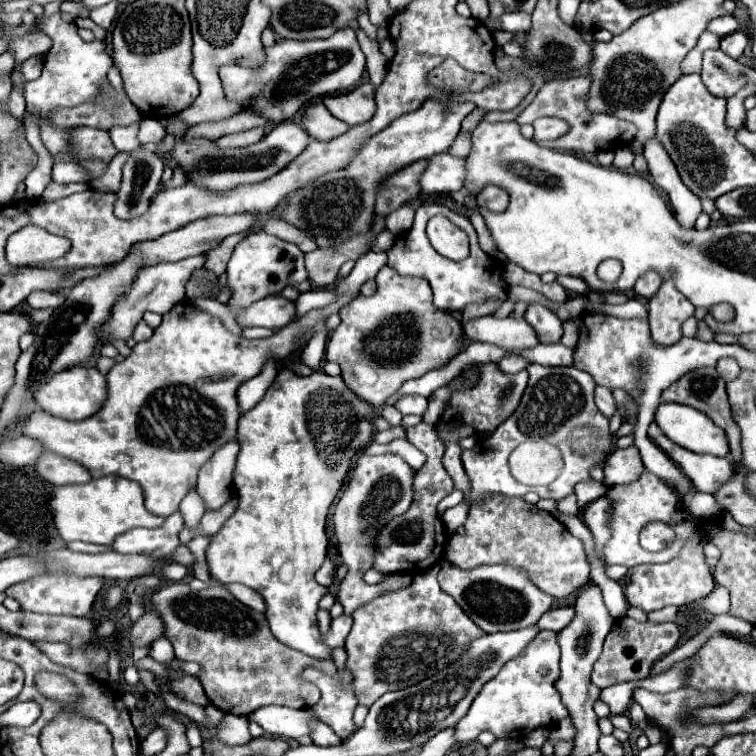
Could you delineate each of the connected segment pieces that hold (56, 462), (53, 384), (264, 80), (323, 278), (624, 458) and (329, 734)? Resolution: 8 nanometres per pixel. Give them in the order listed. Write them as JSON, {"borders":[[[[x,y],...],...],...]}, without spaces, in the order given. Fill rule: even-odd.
{"borders":[[[[44,452],[36,460],[34,468],[44,480],[48,480],[54,486],[84,484],[84,482],[88,482],[92,478],[90,472],[84,466],[80,466],[78,462],[68,460],[64,456],[58,456],[58,454],[52,454],[52,452]]],[[[74,366],[68,370],[62,370],[60,374],[54,374],[46,386],[40,386],[36,390],[36,404],[44,412],[64,418],[64,420],[84,420],[92,416],[94,412],[100,410],[104,398],[106,398],[106,378],[100,374],[96,368],[84,368],[84,366]]],[[[346,26],[344,30],[336,30],[332,38],[324,40],[312,40],[312,42],[292,42],[292,40],[278,40],[274,46],[266,48],[266,62],[258,70],[242,68],[242,66],[220,66],[220,80],[224,84],[224,92],[230,100],[246,104],[250,108],[258,108],[270,122],[278,124],[282,120],[292,118],[302,106],[306,106],[310,100],[334,92],[344,92],[354,88],[364,72],[366,58],[358,46],[358,40],[354,38],[354,30]]],[[[358,236],[350,238],[348,242],[342,242],[342,246],[328,246],[328,248],[316,248],[314,252],[306,254],[306,270],[308,280],[314,286],[326,288],[336,282],[338,268],[348,260],[358,260],[362,252],[370,250],[374,236]]],[[[636,446],[630,448],[614,448],[604,462],[604,486],[630,484],[644,472],[644,464],[640,460],[640,452]]],[[[320,720],[312,722],[312,734],[310,734],[312,742],[318,746],[338,746],[342,740]]]]}

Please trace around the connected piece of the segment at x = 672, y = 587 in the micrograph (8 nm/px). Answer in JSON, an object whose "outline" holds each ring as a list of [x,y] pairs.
{"outline":[[[694,538],[694,540],[686,542],[686,546],[680,550],[680,554],[674,560],[670,560],[668,564],[640,564],[640,566],[630,568],[624,576],[626,600],[632,606],[652,612],[652,610],[660,610],[668,604],[684,606],[684,604],[694,604],[694,602],[706,598],[716,588],[716,582],[712,578],[708,564],[704,562],[704,552],[702,552],[704,542],[706,542],[704,538]]]}

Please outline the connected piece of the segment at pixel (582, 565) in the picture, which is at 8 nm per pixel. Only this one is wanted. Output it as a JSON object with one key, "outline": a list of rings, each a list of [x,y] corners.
{"outline":[[[492,496],[484,502],[472,504],[464,528],[466,534],[449,534],[445,546],[446,559],[462,570],[472,570],[474,566],[484,564],[516,566],[528,574],[534,586],[554,598],[568,598],[590,580],[590,566],[582,542],[574,538],[550,512],[538,510],[522,498]]]}

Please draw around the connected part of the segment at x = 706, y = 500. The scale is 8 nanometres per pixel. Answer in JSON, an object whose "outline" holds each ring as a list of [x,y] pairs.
{"outline":[[[695,490],[682,498],[684,506],[690,514],[700,518],[715,517],[721,513],[714,496]]]}

